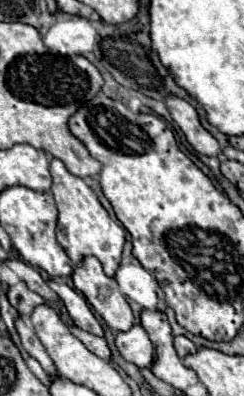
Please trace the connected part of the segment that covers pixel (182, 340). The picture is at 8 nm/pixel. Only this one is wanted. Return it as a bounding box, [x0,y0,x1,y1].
[174,336,196,358]

